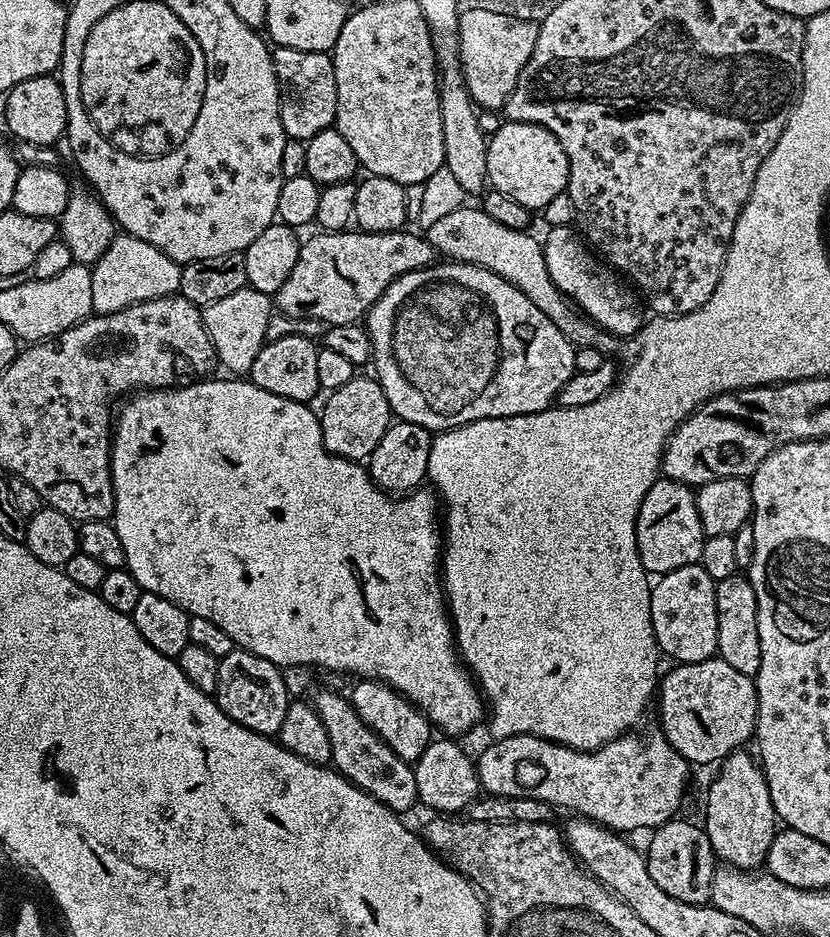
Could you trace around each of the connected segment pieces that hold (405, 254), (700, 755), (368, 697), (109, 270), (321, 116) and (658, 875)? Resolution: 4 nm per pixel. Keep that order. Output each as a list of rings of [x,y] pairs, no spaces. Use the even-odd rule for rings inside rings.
[[[321,231],[320,236],[305,239],[290,278],[276,291],[275,307],[288,316],[305,316],[308,322],[321,320],[326,326],[363,321],[390,282],[433,263],[431,242],[408,231]]]
[[[713,658],[704,660],[700,664],[677,663],[668,673],[663,673],[658,684],[658,700],[660,696],[660,724],[659,731],[664,733],[682,758],[688,760],[689,765],[712,764],[723,761],[731,752],[743,749],[744,744],[753,739],[756,734],[756,715],[758,714],[758,698],[756,697],[755,679],[730,666],[725,660]]]
[[[360,678],[355,683],[352,694],[350,693],[350,701],[361,716],[362,723],[372,728],[398,758],[407,762],[419,760],[426,746],[430,746],[434,739],[434,726],[428,721],[428,717],[412,701],[407,700],[402,693],[395,692],[382,680]]]
[[[125,232],[119,233],[112,240],[102,258],[91,267],[93,311],[97,315],[116,313],[118,310],[128,308],[140,301],[175,295],[180,288],[180,270],[181,265],[170,259],[163,249],[153,246],[152,243],[144,242],[142,239],[130,236]]]
[[[276,48],[272,52],[276,81],[280,87],[280,117],[289,140],[308,141],[322,130],[333,127],[338,106],[338,86],[334,82],[334,62],[326,52]]]
[[[673,818],[651,833],[652,841],[646,847],[646,859],[650,878],[678,902],[707,905],[712,899],[712,883],[718,867],[716,851],[710,846],[710,838],[699,823]]]

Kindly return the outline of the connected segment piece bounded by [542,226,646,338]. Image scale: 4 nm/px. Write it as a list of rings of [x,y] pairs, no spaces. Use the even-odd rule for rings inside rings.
[[[568,226],[549,227],[548,237],[543,237],[542,240],[546,267],[554,286],[598,327],[619,338],[635,337],[646,323],[641,297],[629,287],[621,273],[605,263],[575,231],[572,233],[572,230]]]

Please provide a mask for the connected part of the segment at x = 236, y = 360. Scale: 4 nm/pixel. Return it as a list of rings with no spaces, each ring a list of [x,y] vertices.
[[[250,287],[234,290],[234,294],[219,302],[203,305],[204,329],[208,331],[217,361],[232,371],[229,373],[251,373],[254,358],[258,358],[258,350],[266,343],[264,331],[272,320],[272,312],[274,313],[274,304],[269,296]]]

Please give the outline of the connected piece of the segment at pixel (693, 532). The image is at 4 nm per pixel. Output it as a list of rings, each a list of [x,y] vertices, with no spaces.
[[[656,479],[650,486],[636,519],[636,545],[644,569],[649,574],[663,574],[678,570],[678,566],[697,563],[705,539],[695,491],[678,481]]]

